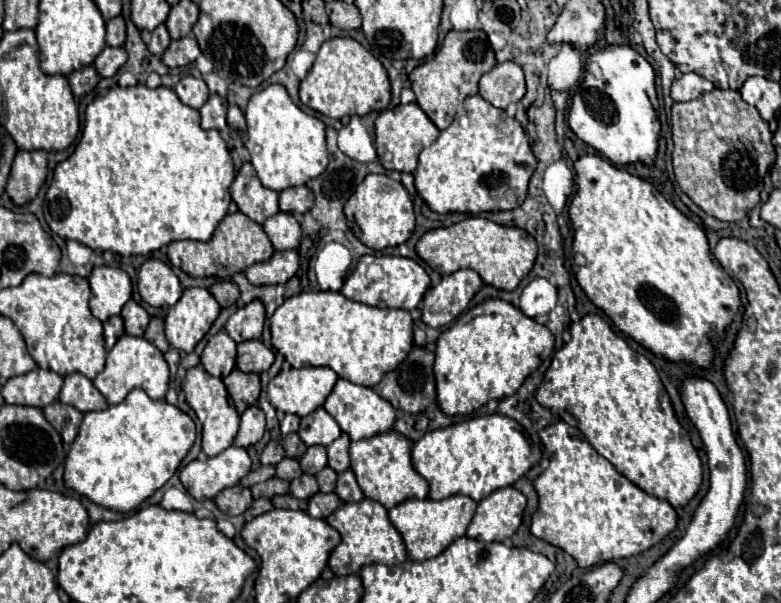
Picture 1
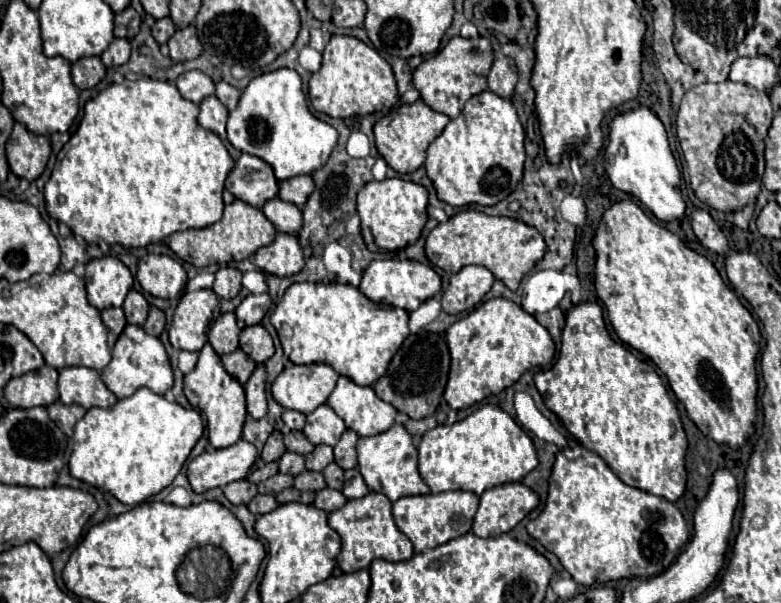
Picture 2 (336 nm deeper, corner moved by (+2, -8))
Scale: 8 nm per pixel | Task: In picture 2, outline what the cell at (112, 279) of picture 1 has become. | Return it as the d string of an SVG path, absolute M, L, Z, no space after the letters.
M103 256L85 264L85 284L87 300L95 308L105 310L123 304L133 286L133 276L119 258Z

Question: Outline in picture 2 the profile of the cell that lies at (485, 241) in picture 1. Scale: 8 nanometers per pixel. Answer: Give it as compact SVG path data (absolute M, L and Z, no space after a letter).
M465 210L451 216L445 224L437 224L427 236L425 252L433 266L443 268L449 274L459 272L463 266L481 264L493 272L507 288L517 290L521 278L543 258L547 244L543 236L515 218L487 216L477 210Z

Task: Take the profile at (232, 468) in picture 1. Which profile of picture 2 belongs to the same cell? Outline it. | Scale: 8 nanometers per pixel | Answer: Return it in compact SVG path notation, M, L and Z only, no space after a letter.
M239 440L227 448L207 448L203 454L193 458L187 466L187 478L191 488L201 494L211 488L221 488L229 482L247 478L257 458L255 444Z

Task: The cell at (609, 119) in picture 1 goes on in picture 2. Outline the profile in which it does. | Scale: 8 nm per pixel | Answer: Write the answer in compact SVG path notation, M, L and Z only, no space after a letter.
M639 106L635 110L629 110L625 114L619 114L611 120L609 124L609 144L605 148L605 170L609 174L609 180L615 188L635 196L637 200L641 200L661 222L669 222L669 220L683 220L685 218L685 210L687 204L681 196L681 174L677 168L677 162L671 154L669 148L669 140L667 140L667 132L661 124L661 120L645 106Z

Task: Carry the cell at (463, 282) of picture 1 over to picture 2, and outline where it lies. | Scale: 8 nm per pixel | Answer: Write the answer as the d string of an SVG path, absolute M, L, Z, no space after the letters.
M465 266L451 276L449 288L443 292L443 310L457 314L473 308L491 290L495 276L485 266Z

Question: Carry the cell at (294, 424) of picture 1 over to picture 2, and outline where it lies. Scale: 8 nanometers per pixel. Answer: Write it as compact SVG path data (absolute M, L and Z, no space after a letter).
M285 410L283 412L283 422L291 430L303 430L303 426L305 426L305 414L297 412L297 410Z

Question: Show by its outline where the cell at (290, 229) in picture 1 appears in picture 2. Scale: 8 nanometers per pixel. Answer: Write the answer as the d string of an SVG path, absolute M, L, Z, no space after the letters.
M273 198L269 202L263 204L263 214L273 222L273 226L279 232L287 232L287 234L297 234L297 230L301 228L303 220L301 220L301 210L291 204L285 202L281 198Z

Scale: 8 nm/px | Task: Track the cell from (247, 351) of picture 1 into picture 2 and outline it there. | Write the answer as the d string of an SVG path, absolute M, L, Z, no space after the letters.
M249 326L241 330L241 338L239 338L239 348L249 354L257 364L267 362L273 356L273 340L269 336L269 332L261 326Z

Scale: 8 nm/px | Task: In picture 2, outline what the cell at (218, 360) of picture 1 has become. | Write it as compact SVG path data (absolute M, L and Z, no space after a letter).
M225 312L213 322L209 330L209 344L219 356L229 354L239 346L239 332L241 328L237 326L235 312Z

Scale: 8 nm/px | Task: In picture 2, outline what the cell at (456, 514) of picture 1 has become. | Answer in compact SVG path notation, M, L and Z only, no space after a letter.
M463 490L425 494L425 496L403 496L393 504L393 518L399 530L413 542L415 552L425 552L467 534L471 530L477 506L479 496L475 492Z

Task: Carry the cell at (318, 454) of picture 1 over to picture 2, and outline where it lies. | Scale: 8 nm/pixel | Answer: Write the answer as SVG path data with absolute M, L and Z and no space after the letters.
M325 444L315 446L315 450L305 456L305 462L307 462L307 470L321 472L327 464L333 462L333 448L325 446Z

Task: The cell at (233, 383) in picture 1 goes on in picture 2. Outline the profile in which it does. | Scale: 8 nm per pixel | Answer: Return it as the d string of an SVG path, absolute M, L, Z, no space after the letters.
M237 348L237 350L231 352L231 354L221 356L221 360L223 360L225 370L227 370L233 378L237 378L241 384L245 384L247 378L251 376L251 372L255 370L255 362L249 360L249 356L247 356L245 352L241 352L241 348Z

